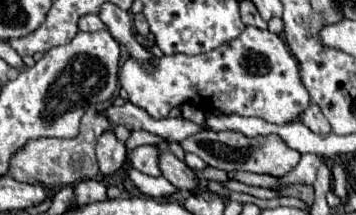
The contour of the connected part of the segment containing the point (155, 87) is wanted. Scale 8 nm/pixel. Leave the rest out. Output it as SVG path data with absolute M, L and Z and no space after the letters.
M245 27L241 37L235 41L227 41L225 45L201 53L201 55L163 55L155 57L153 63L139 63L137 59L129 57L119 71L119 83L129 93L129 101L141 109L145 109L155 119L169 117L173 103L195 103L203 109L219 109L227 115L241 115L241 117L261 117L267 123L287 125L291 121L301 119L301 113L311 105L309 93L299 77L299 67L295 57L291 55L289 47L281 41L279 35L269 31L261 31L257 27Z

